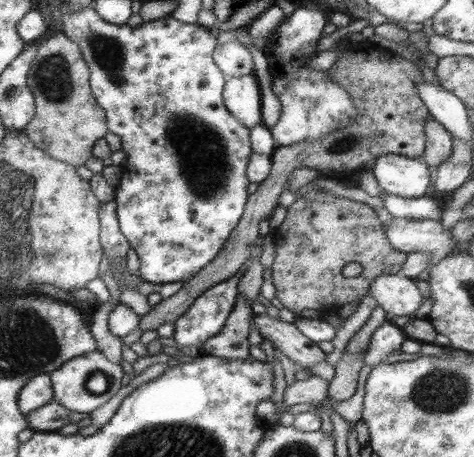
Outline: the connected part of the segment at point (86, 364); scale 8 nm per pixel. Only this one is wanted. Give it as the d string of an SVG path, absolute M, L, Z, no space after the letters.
M91 351L91 353L72 358L58 369L51 371L49 375L54 401L76 413L90 413L90 409L96 409L100 403L106 403L122 385L120 383L122 369L108 361L98 351Z

